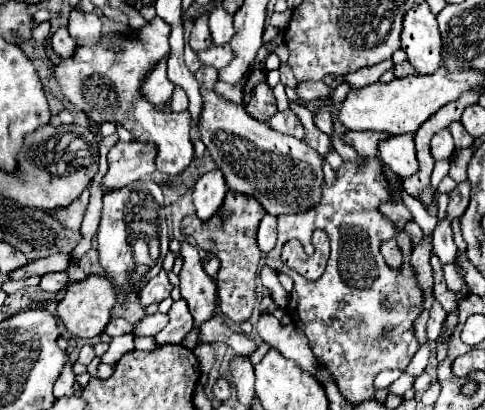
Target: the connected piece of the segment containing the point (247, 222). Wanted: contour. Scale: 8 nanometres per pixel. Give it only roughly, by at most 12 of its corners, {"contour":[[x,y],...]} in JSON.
{"contour":[[227,192],[213,220],[195,214],[181,232],[215,254],[221,310],[245,322],[253,310],[265,210]]}

